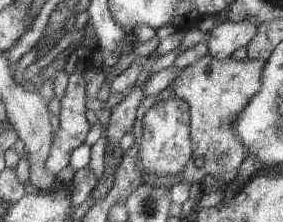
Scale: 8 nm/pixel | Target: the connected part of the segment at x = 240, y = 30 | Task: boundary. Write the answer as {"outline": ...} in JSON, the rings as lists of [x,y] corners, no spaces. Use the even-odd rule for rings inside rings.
{"outline":[[[224,19],[208,33],[206,42],[213,57],[227,59],[239,47],[248,46],[257,33],[259,24],[255,22],[232,22]]]}

